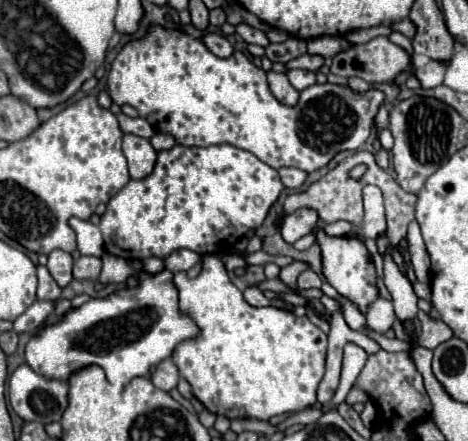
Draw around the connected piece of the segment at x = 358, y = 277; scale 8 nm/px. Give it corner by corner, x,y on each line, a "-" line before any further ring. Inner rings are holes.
322,227
316,233
316,243
322,251
322,275
324,279
342,295
346,297
358,311
366,315
370,303
378,299
378,275
374,267
374,259
370,257
370,251
366,249
364,241
360,237
330,237

